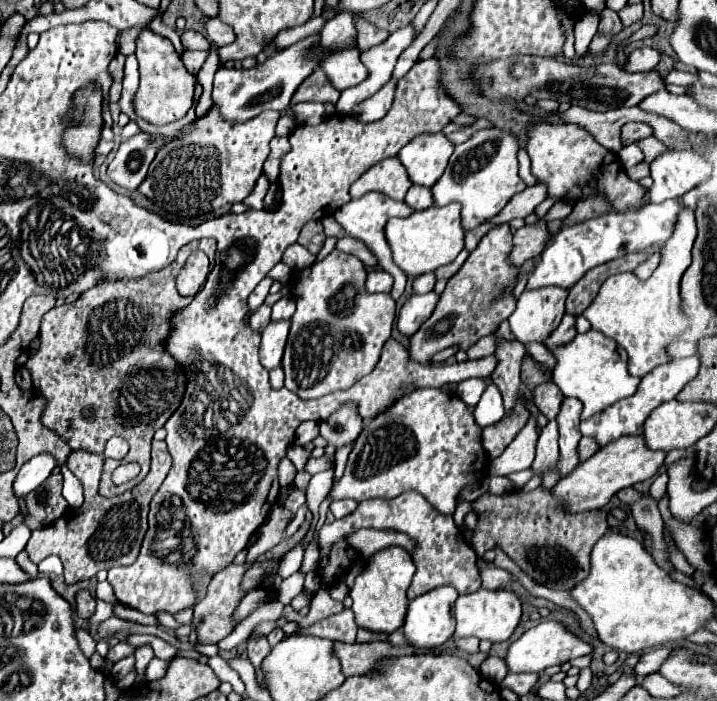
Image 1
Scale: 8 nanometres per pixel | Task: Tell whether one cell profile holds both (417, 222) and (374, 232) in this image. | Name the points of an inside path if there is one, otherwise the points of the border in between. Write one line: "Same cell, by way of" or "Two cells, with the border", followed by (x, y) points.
Two cells, with the border (408, 276), (393, 262), (391, 250), (389, 250), (389, 245), (385, 236), (385, 226), (390, 219), (409, 217), (413, 213), (413, 211)

